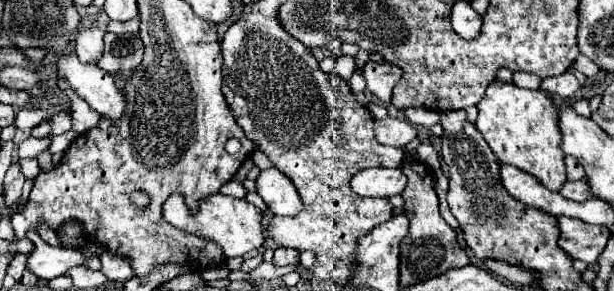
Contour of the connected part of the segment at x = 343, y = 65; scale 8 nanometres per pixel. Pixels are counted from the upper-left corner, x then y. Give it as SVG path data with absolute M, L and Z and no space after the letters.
M340 54L336 58L336 74L340 74L344 80L350 80L350 76L354 74L354 70L356 70L356 62L354 62L352 56Z

